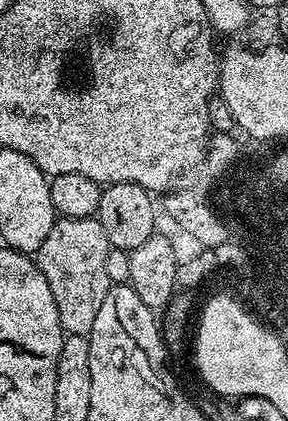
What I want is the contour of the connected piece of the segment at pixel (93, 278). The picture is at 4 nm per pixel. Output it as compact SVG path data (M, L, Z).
M59 217L56 218L53 229L49 229L45 241L41 241L39 248L33 252L35 264L41 269L41 273L45 273L45 281L49 281L49 290L57 301L57 317L67 335L91 334L93 321L101 310L101 301L105 301L105 293L113 285L105 270L105 261L108 260L111 249L111 242L105 237L105 229L101 229L98 218Z

